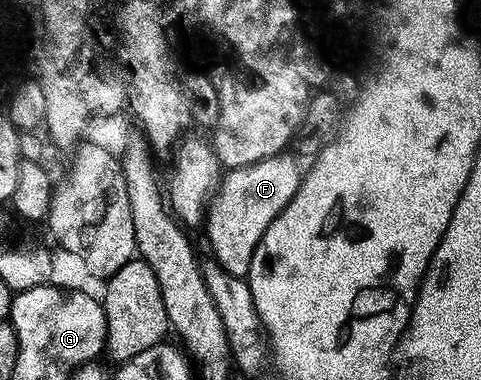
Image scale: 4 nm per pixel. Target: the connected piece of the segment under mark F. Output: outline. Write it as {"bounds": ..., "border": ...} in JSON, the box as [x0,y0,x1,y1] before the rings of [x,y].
{"bounds":[206,152,307,280],"border":[[[285,152],[256,165],[231,170],[221,179],[206,215],[206,231],[215,261],[234,280],[247,279],[257,248],[274,220],[290,206],[301,190],[307,171],[298,157]]]}

